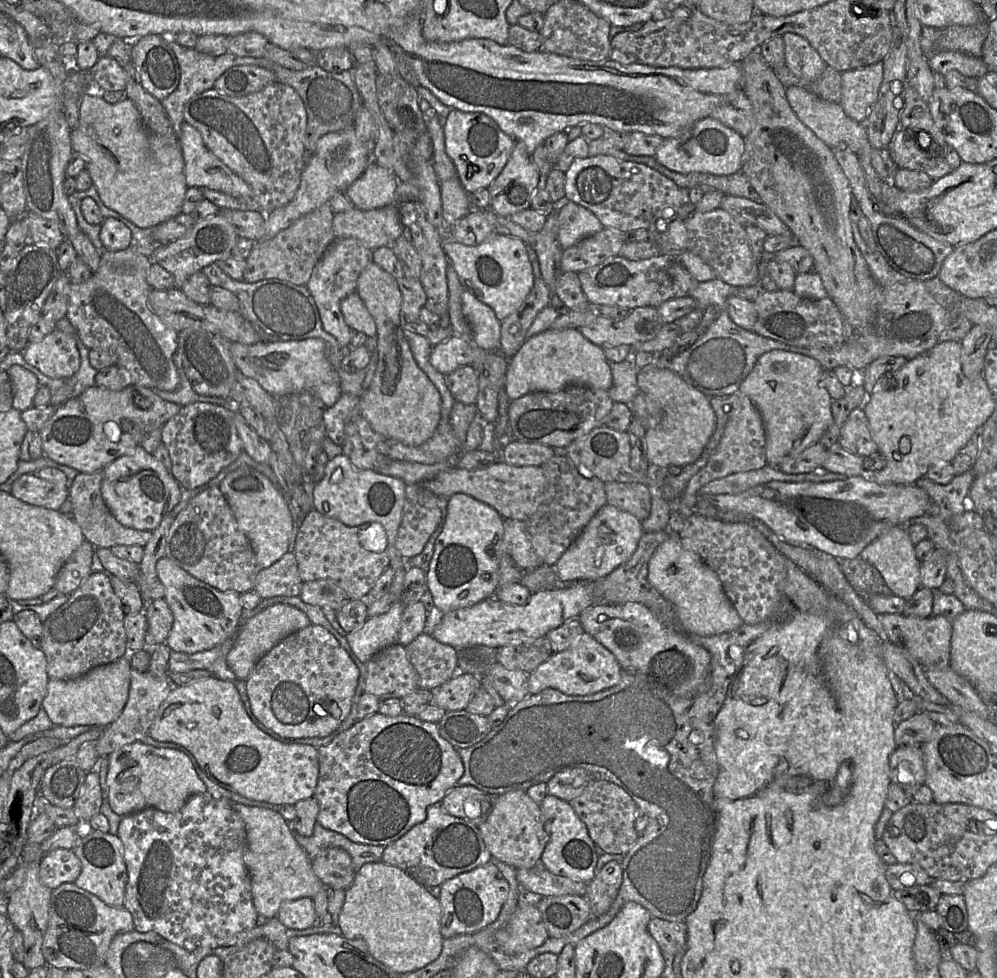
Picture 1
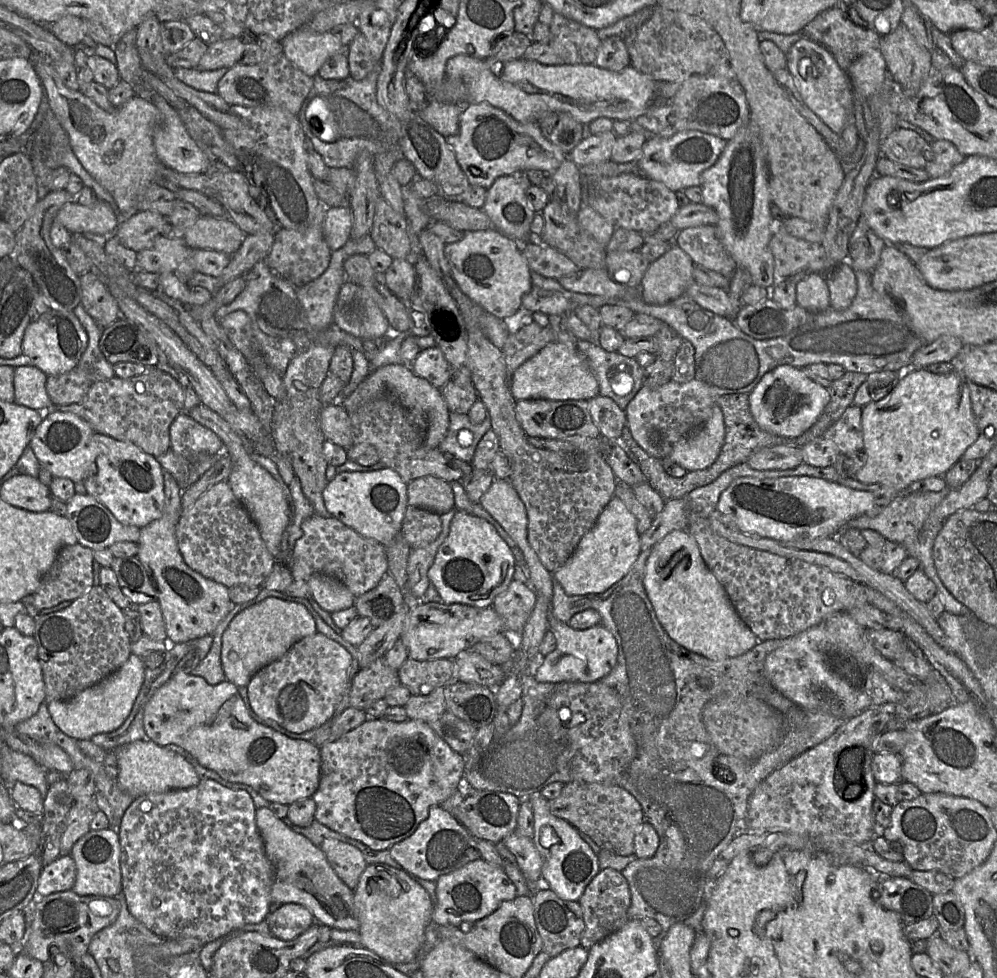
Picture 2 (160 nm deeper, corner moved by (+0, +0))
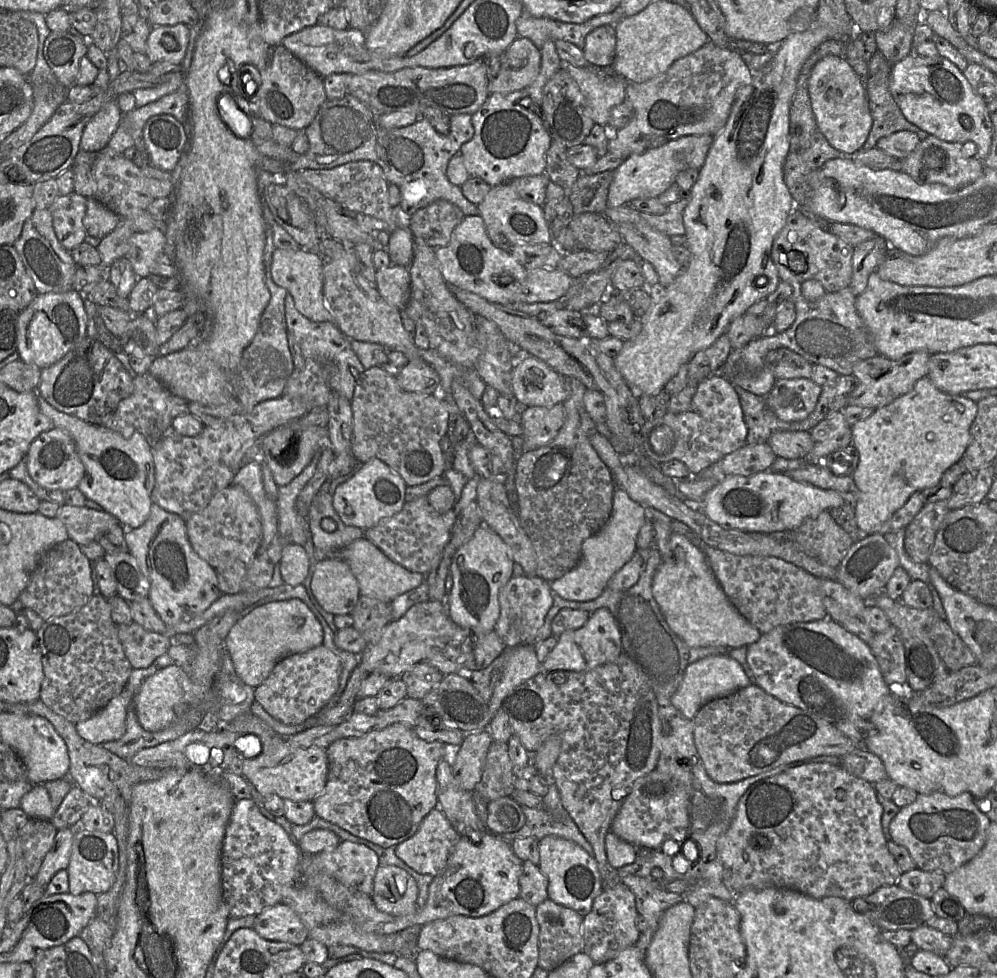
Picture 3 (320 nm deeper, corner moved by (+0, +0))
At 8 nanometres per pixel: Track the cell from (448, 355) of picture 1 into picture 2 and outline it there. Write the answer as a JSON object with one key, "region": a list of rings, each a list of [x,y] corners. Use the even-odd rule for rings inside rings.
{"region":[[[437,346],[421,350],[410,367],[417,376],[438,389],[452,378],[452,369]]]}

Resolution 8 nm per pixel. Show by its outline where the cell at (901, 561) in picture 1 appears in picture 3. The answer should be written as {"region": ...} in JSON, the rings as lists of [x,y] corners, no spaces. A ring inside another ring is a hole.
{"region":[[[926,376],[919,379],[908,393],[898,397],[886,406],[875,409],[869,417],[856,422],[851,427],[851,444],[859,453],[859,462],[852,474],[852,479],[859,490],[859,497],[855,503],[855,518],[861,534],[872,535],[877,533],[883,523],[888,520],[894,512],[900,509],[914,492],[923,491],[924,489],[937,485],[944,471],[961,460],[970,443],[970,426],[976,417],[977,410],[978,406],[976,402],[965,397],[964,395],[952,395],[938,389]]]}

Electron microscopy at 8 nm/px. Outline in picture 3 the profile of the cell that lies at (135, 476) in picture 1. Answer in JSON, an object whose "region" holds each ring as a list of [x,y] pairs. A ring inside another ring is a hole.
{"region":[[[38,393],[37,400],[40,411],[51,420],[53,426],[68,433],[75,443],[77,453],[85,468],[85,474],[77,488],[87,499],[95,501],[105,512],[113,515],[122,526],[133,529],[142,526],[150,514],[151,494],[155,485],[154,460],[147,439],[141,434],[133,434],[130,438],[125,438],[111,429],[63,413],[51,406]]]}

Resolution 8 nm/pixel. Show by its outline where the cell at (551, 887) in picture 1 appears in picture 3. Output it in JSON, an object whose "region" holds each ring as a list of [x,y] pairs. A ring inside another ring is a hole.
{"region":[[[451,756],[442,759],[436,770],[438,805],[452,827],[473,843],[480,841],[485,833],[477,816],[472,791],[462,789],[451,767]]]}

